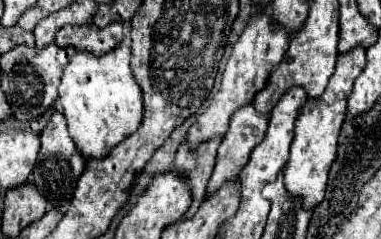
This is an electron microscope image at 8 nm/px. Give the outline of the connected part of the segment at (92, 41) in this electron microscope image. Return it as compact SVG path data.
M112 21L108 27L100 29L94 23L88 25L64 25L56 35L56 45L74 45L76 49L86 49L90 53L102 55L114 49L122 41L122 23Z

